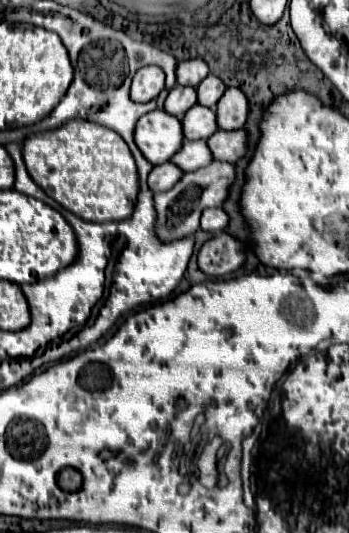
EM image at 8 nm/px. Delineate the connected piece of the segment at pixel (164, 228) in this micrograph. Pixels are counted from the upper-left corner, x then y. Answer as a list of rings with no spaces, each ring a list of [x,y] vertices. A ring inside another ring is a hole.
[[[210,162],[208,166],[184,174],[172,190],[154,194],[154,208],[156,208],[156,222],[154,234],[160,242],[176,242],[182,238],[192,238],[198,230],[200,214],[206,208],[222,206],[228,196],[228,186],[234,182],[234,166],[226,162]]]

